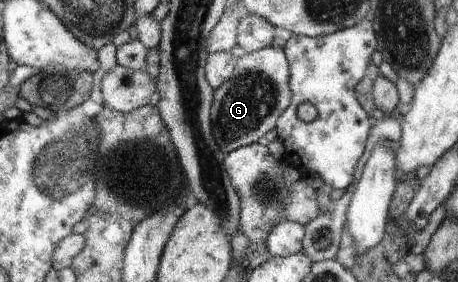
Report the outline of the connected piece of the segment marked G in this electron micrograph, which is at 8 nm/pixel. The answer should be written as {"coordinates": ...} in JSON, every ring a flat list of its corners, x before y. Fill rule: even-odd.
{"coordinates":[[266,46,264,49,250,52,241,58,237,58,233,69,233,76,217,87,213,93,211,105,211,127,216,145,228,155,231,151,244,147,254,142,262,142,263,136,276,127,276,120,290,105,292,97,290,86,290,68,283,48,273,49]]}

